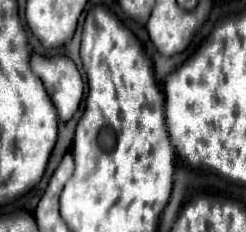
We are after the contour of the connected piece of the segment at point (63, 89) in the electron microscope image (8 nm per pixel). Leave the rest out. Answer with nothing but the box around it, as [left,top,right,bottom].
[30,53,84,121]

